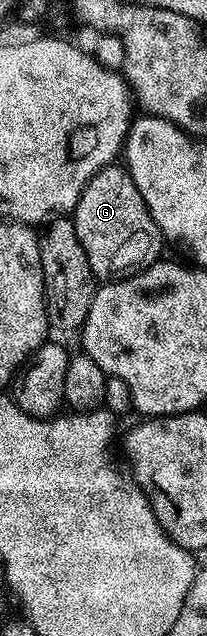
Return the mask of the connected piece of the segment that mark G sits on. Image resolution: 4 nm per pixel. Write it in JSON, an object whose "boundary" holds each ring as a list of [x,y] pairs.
{"boundary":[[[112,163],[98,169],[89,179],[85,191],[81,191],[81,199],[75,205],[73,220],[77,239],[81,239],[81,247],[85,247],[85,259],[89,259],[91,274],[100,282],[106,283],[124,275],[138,273],[148,265],[160,260],[159,253],[165,246],[165,238],[160,233],[153,215],[149,215],[149,207],[145,207],[145,199],[141,199],[141,191],[137,191],[137,183],[128,175],[126,168]]]}

